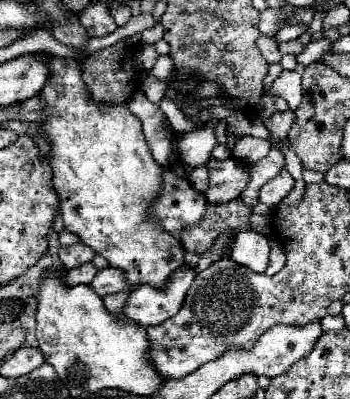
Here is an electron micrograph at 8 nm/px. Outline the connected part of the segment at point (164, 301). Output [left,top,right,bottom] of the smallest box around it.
[125,265,197,327]

